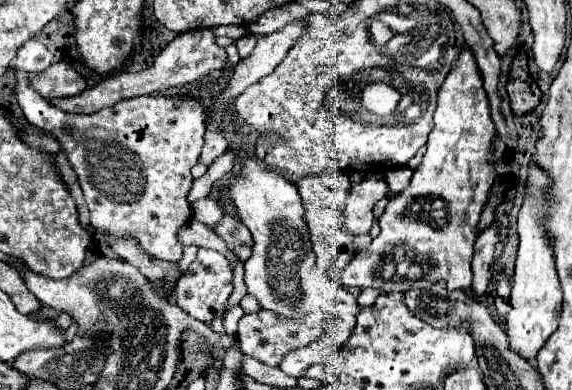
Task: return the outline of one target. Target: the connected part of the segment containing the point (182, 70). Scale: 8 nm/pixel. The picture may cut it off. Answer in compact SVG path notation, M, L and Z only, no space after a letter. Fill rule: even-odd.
M191 30L191 32L183 32L179 34L175 40L171 40L161 54L155 58L153 66L141 70L141 72L121 72L113 78L105 78L99 84L95 84L93 88L71 96L71 98L53 98L51 102L63 110L69 112L81 112L81 114L93 114L99 112L101 108L113 106L119 100L125 98L137 98L137 96L155 96L155 94L163 94L169 88L175 86L183 86L183 84L191 84L197 82L205 76L211 74L211 70L225 70L227 64L227 54L223 48L219 48L215 44L215 36L211 34L211 30Z

